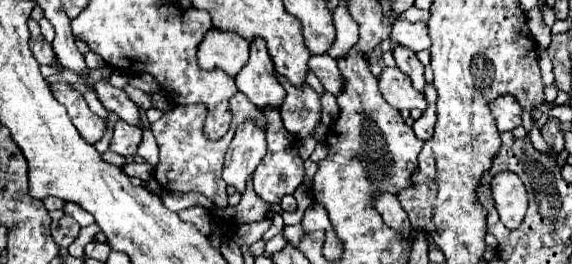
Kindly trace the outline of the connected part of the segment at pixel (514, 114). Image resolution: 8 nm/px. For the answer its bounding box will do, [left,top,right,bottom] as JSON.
[489,94,521,132]

